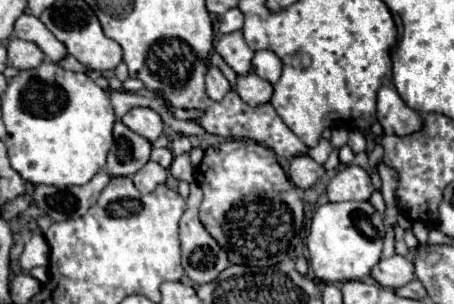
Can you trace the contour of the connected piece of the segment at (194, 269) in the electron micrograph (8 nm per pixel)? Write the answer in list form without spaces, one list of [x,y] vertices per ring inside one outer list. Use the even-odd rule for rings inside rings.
[[[196,182],[190,184],[190,196],[188,196],[188,208],[184,212],[184,216],[180,218],[180,240],[182,240],[182,268],[186,272],[186,276],[196,282],[196,284],[206,284],[212,282],[222,270],[226,270],[230,266],[230,260],[226,256],[226,252],[222,250],[222,246],[208,234],[208,230],[202,226],[200,218],[198,218],[198,206],[202,202],[202,190],[198,188]]]

